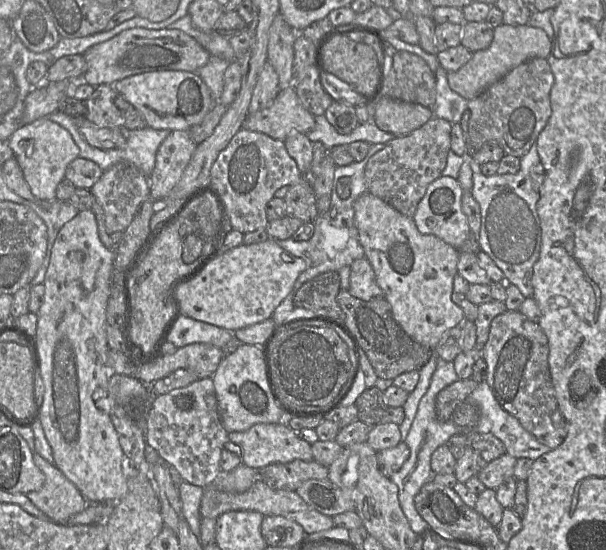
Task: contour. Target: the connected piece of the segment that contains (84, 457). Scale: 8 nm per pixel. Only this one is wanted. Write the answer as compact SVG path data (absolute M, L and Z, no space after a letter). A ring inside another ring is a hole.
M91 210L79 211L60 229L56 237L43 281L43 302L37 312L35 338L40 356L39 370L44 384L39 421L52 449L55 466L76 486L87 504L118 502L128 491L128 478L137 472L123 453L109 414L107 304L114 260L115 252L100 240L95 214ZM72 251L82 251L85 259L79 263L71 262L68 254Z

